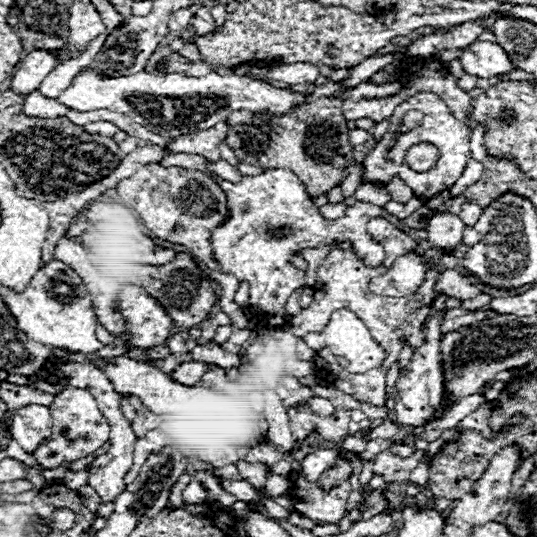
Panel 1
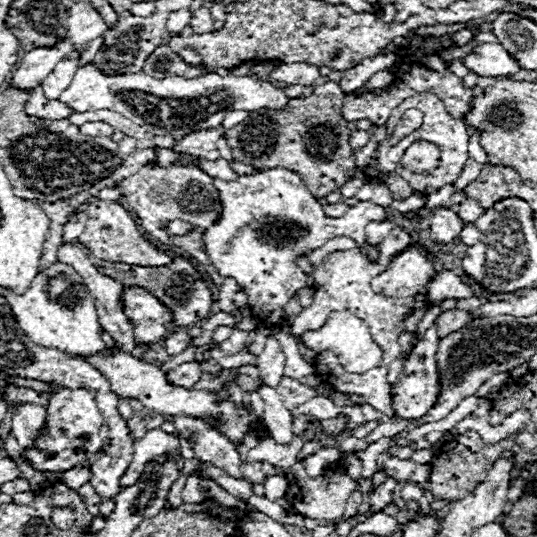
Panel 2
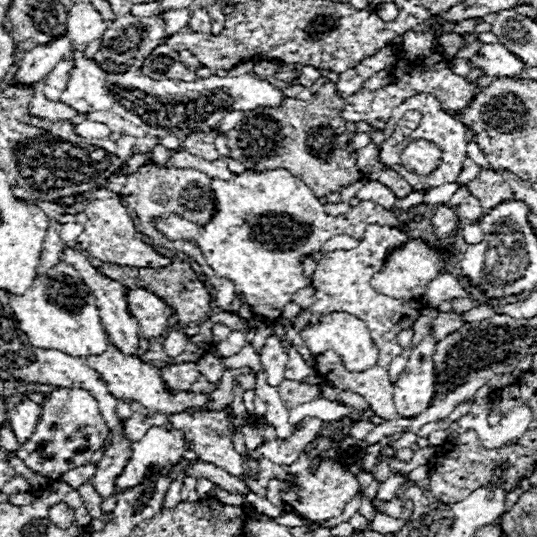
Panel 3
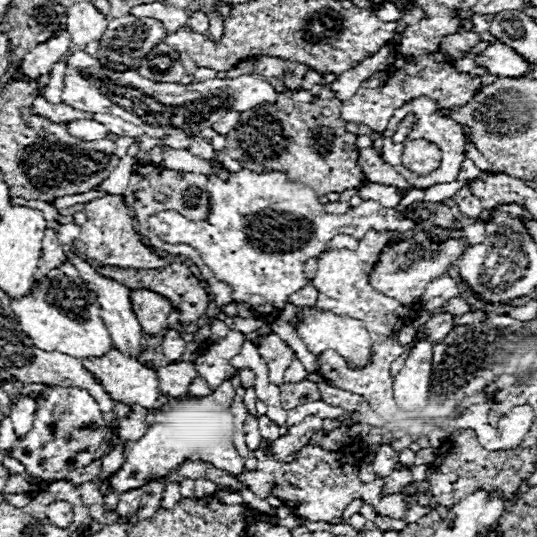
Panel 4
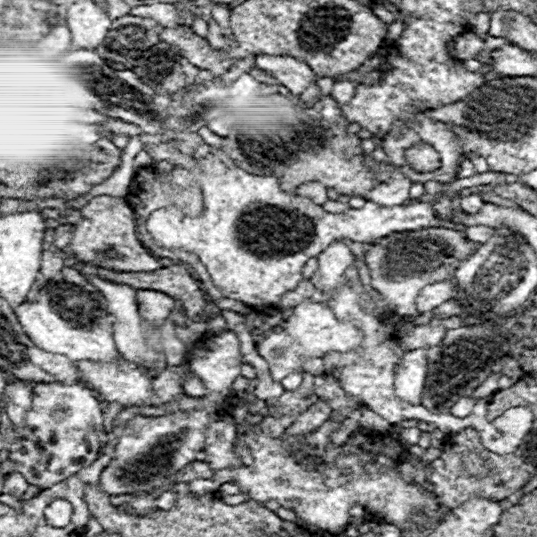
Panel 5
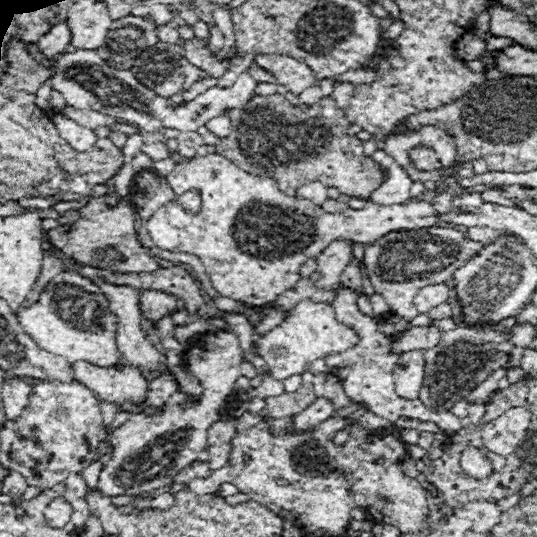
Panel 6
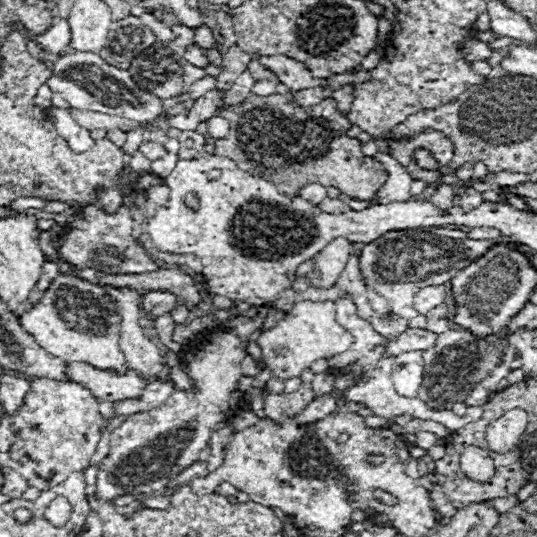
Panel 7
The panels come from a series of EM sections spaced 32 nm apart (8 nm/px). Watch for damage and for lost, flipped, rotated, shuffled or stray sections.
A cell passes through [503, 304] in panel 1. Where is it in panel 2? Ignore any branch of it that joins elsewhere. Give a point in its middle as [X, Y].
[527, 307]

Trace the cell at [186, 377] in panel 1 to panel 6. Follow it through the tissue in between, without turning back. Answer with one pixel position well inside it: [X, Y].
[160, 390]

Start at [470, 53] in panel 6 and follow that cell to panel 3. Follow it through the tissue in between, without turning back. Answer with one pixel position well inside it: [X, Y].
[450, 44]

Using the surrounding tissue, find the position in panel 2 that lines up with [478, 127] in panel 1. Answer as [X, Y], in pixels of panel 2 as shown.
[478, 127]

